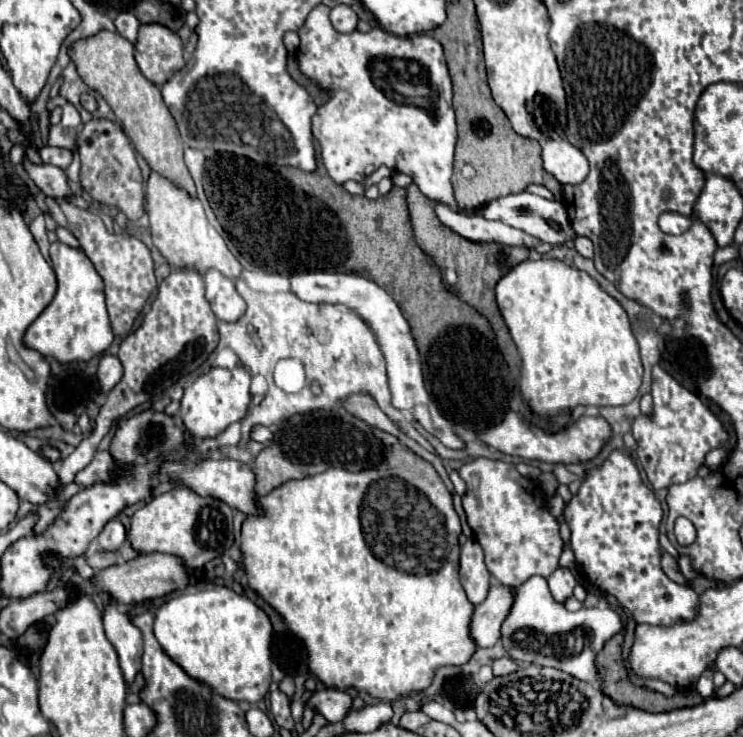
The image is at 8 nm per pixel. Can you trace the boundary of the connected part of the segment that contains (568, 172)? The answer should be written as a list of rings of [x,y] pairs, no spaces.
[[[547,140],[543,144],[543,168],[561,184],[579,184],[589,174],[589,162],[567,140]]]

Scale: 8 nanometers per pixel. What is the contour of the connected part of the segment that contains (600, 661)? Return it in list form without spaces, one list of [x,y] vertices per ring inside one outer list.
[[[623,632],[621,634],[615,634],[605,646],[603,650],[597,654],[595,658],[595,666],[597,666],[597,674],[599,674],[599,680],[601,680],[601,690],[605,696],[609,696],[611,700],[615,700],[619,706],[633,706],[633,708],[639,708],[639,710],[647,710],[647,712],[669,712],[669,710],[675,710],[675,708],[687,708],[687,706],[697,706],[703,702],[703,698],[695,692],[695,690],[683,690],[683,692],[677,692],[675,696],[671,698],[665,698],[663,694],[657,694],[657,692],[651,692],[647,688],[635,688],[629,680],[627,680],[627,672],[625,672],[625,666],[621,662],[621,642],[623,642]]]

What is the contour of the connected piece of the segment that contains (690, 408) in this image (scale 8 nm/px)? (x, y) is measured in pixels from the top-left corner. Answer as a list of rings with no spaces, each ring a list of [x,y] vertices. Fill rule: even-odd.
[[[653,366],[653,416],[639,416],[633,424],[633,436],[639,444],[637,458],[653,488],[669,488],[697,476],[705,454],[727,442],[727,432],[717,416],[699,400],[697,394],[685,390],[661,366]]]

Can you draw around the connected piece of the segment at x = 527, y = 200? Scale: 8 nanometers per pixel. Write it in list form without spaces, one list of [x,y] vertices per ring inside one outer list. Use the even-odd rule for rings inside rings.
[[[521,192],[521,194],[509,194],[503,196],[499,200],[489,202],[485,208],[473,212],[473,214],[481,214],[489,220],[501,220],[503,224],[509,224],[513,228],[519,228],[535,238],[539,238],[541,242],[549,242],[549,244],[563,244],[569,240],[575,240],[575,230],[569,224],[569,218],[565,214],[565,208],[561,202],[555,200],[545,200],[541,196],[529,194],[529,192]]]

